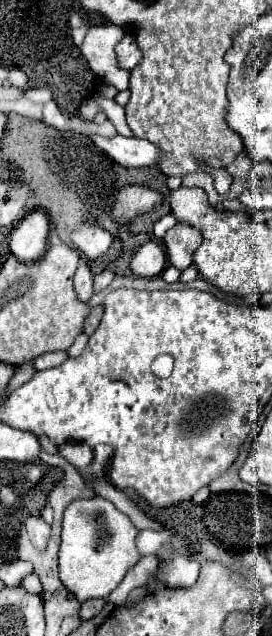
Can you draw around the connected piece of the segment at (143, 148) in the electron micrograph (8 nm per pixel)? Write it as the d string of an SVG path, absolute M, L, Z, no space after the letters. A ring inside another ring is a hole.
M117 134L113 138L95 138L93 142L125 168L153 166L161 158L161 150L153 146L149 140L141 138L125 138Z

